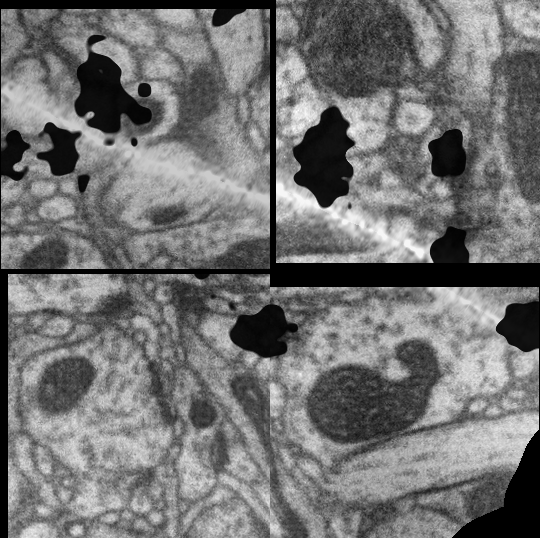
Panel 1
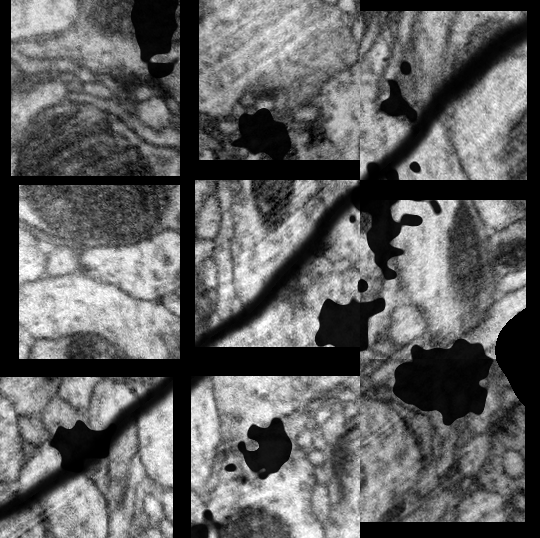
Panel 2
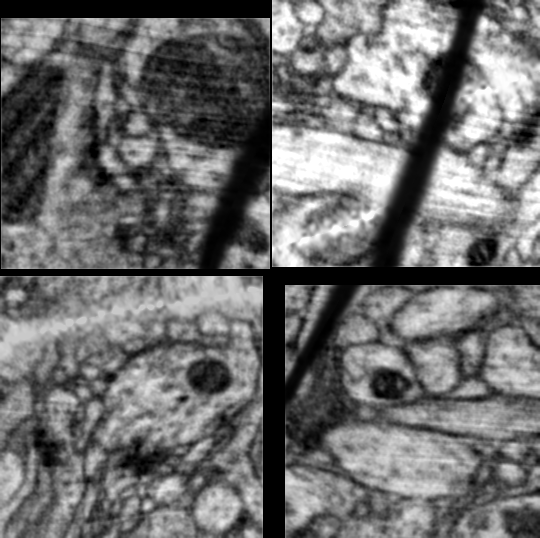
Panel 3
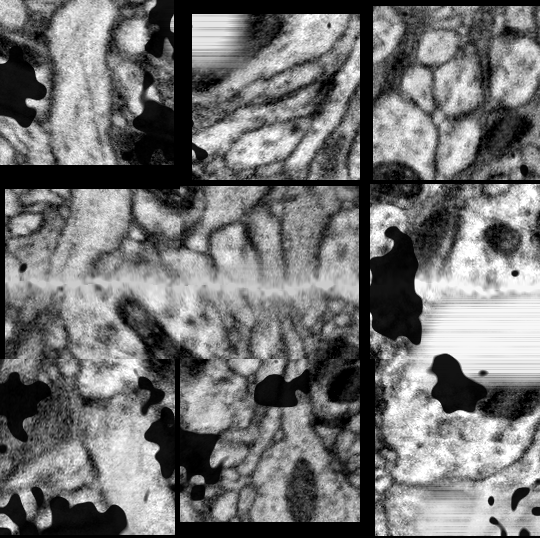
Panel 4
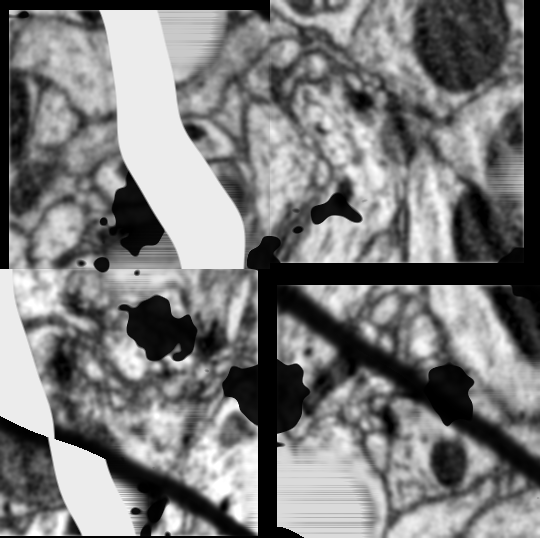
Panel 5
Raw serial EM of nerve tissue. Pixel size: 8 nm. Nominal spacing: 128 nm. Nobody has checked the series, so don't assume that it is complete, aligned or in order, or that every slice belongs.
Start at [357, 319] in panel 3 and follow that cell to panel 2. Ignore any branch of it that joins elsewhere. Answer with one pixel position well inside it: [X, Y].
[77, 386]

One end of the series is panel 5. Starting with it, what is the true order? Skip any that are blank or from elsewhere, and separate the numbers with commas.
5, 2, 3, 1, 4

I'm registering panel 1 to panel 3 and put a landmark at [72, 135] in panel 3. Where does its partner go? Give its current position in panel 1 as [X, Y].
[492, 115]

